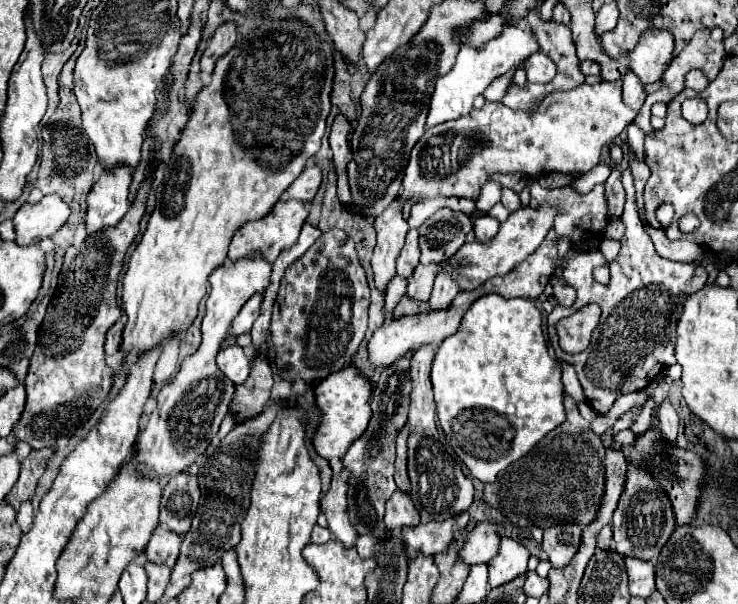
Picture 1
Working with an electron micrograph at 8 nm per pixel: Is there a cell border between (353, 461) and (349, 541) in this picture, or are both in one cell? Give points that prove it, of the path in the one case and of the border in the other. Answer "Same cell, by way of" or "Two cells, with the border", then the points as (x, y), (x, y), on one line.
Two cells, with the border (344, 469), (347, 469), (347, 472), (349, 472), (347, 480), (347, 510), (350, 521), (359, 535)

